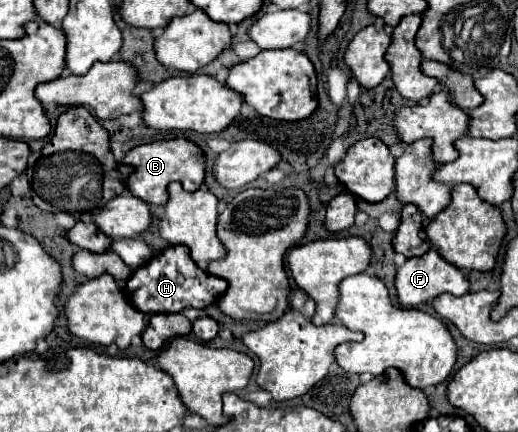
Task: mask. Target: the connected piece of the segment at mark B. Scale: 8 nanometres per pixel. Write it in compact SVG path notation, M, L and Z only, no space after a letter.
M187 139L153 141L153 143L137 145L121 159L121 165L133 167L133 173L125 181L127 191L151 205L167 203L167 185L171 181L179 181L185 191L195 191L195 189L199 189L199 185L203 185L203 175L205 175L203 151Z

